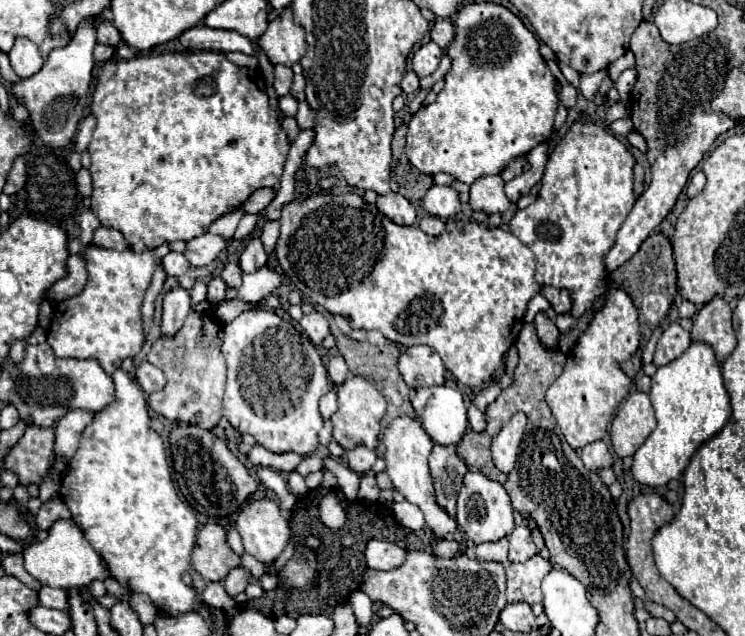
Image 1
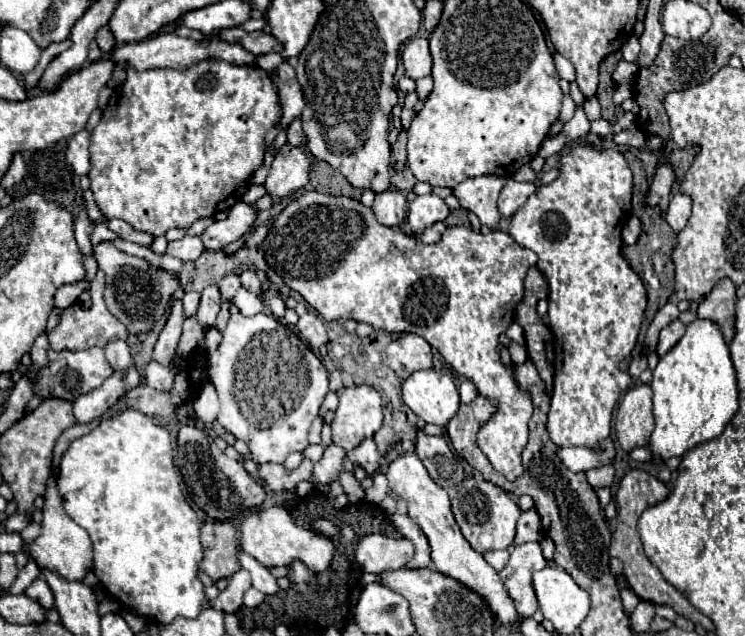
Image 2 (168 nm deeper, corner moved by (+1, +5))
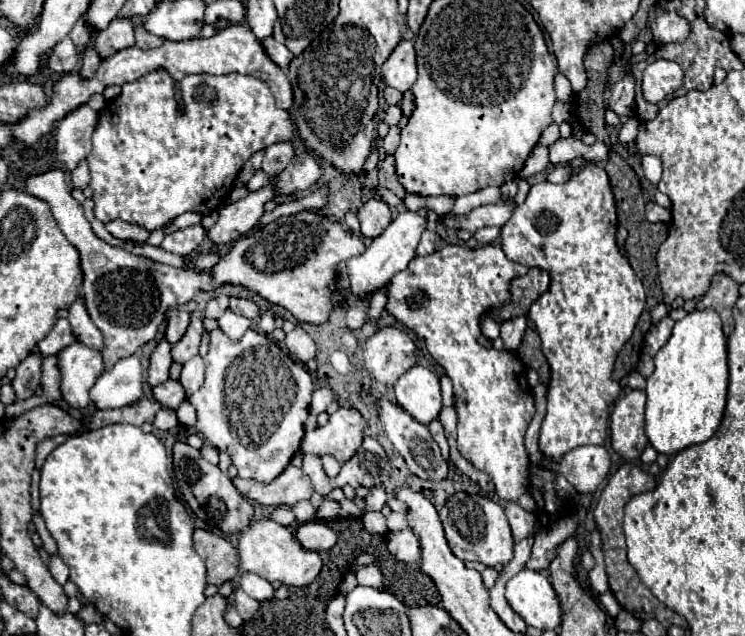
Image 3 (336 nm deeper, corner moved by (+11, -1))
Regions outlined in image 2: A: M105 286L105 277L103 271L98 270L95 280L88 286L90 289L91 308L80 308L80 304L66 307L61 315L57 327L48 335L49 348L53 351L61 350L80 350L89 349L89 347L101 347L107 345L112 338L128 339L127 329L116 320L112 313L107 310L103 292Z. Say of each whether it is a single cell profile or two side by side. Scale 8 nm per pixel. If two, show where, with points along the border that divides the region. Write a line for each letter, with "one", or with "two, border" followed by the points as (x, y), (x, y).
A: one

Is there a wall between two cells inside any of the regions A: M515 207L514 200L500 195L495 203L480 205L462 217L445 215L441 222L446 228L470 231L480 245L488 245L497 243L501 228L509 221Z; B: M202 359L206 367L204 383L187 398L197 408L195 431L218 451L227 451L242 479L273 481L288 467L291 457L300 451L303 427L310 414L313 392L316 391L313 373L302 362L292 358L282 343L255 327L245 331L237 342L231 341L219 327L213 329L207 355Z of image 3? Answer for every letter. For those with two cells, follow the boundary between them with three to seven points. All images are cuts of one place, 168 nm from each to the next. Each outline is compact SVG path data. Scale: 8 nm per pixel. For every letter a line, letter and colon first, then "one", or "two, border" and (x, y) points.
A: two, border (500, 228), (488, 225), (477, 229), (473, 233)
B: one

